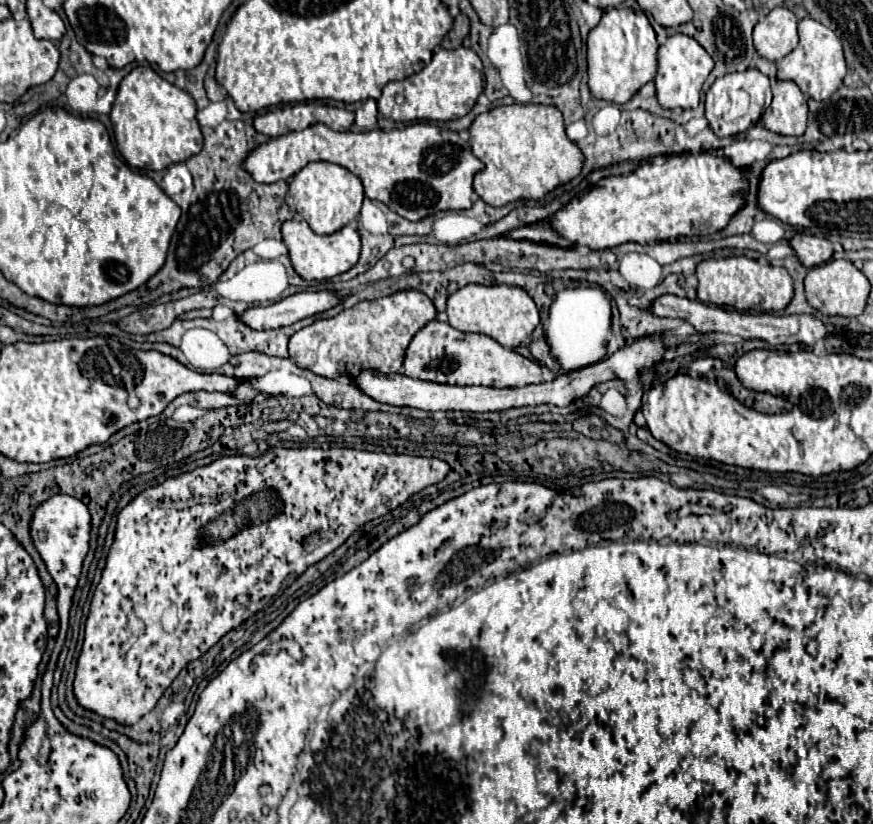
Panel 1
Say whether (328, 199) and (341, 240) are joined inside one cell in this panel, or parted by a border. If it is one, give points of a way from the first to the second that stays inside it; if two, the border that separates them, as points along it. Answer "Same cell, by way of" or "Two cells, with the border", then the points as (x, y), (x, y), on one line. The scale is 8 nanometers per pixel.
Two cells, with the border (297, 216), (305, 220), (313, 232), (320, 235), (334, 234), (337, 230), (347, 226), (349, 222), (357, 219)

